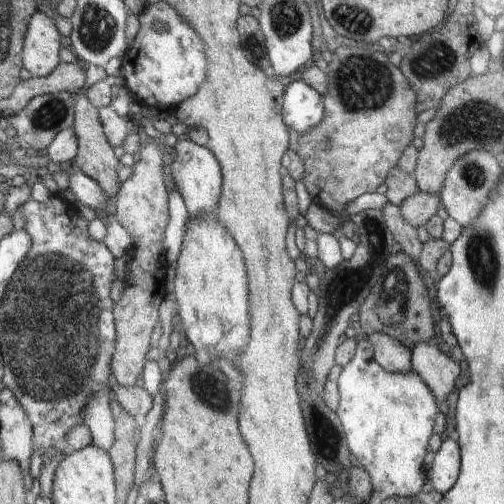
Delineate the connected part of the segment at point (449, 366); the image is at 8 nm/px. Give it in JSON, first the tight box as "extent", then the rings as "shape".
{"extent":[410,340,461,402],"shape":[[[432,340],[417,342],[410,352],[413,372],[432,388],[436,402],[447,400],[460,376],[461,365],[442,353]]]}

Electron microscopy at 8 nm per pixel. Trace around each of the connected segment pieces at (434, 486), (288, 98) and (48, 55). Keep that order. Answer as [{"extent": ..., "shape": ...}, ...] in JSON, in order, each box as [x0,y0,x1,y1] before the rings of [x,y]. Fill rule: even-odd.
[{"extent":[428,436,461,494],"shape":[[[446,436],[440,448],[434,454],[434,461],[430,466],[431,483],[428,488],[443,494],[456,484],[460,476],[461,454],[459,444]]]},{"extent":[282,80,324,136],"shape":[[[292,80],[285,86],[282,108],[284,108],[284,124],[300,136],[310,134],[318,128],[324,118],[324,102],[310,85],[301,80]]]},{"extent":[26,10,60,77],"shape":[[[46,10],[38,11],[34,15],[34,22],[30,22],[30,34],[26,34],[26,70],[33,77],[48,76],[58,66],[58,50],[60,50],[60,34],[56,26],[44,16]]]}]

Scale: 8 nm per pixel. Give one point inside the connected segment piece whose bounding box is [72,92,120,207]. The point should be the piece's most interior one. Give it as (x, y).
(95, 157)

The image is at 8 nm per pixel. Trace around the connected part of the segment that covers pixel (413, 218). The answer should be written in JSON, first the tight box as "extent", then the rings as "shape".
{"extent":[399,190,440,229],"shape":[[[418,190],[399,207],[402,218],[416,229],[418,226],[426,226],[426,222],[436,214],[440,204],[440,197],[436,194],[426,194]]]}

